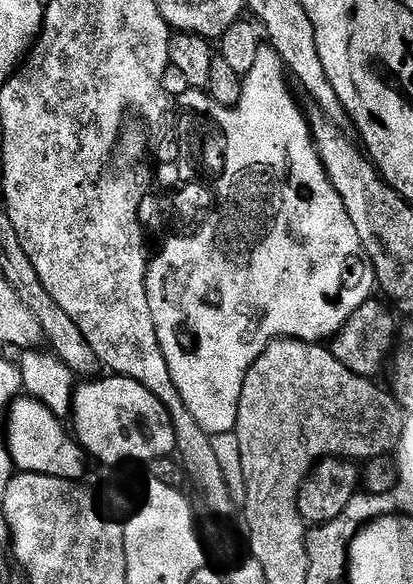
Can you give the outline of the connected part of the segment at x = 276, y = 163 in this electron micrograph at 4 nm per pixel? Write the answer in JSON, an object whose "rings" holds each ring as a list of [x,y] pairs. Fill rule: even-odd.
{"rings":[[[263,46],[259,50],[259,58],[255,58],[255,66],[251,66],[249,73],[243,77],[243,94],[235,107],[225,108],[221,104],[218,108],[209,108],[213,111],[213,116],[217,116],[217,120],[225,124],[225,132],[229,132],[231,163],[229,172],[224,172],[223,178],[219,178],[215,185],[215,207],[196,225],[198,228],[194,236],[189,236],[191,223],[176,212],[151,215],[148,213],[143,220],[150,231],[172,230],[171,237],[166,240],[156,258],[150,259],[146,267],[145,282],[146,285],[153,286],[161,263],[173,252],[173,284],[165,288],[165,309],[156,313],[157,337],[159,346],[167,358],[167,370],[173,372],[175,390],[179,390],[179,398],[183,398],[187,410],[191,410],[191,418],[195,418],[195,422],[199,422],[199,426],[203,426],[203,430],[210,436],[236,429],[239,398],[243,394],[243,378],[247,378],[247,370],[251,370],[255,358],[259,358],[259,354],[263,354],[263,350],[267,350],[267,346],[273,340],[288,338],[302,340],[308,344],[332,341],[337,331],[349,321],[351,314],[355,314],[359,306],[367,303],[375,292],[377,276],[363,250],[363,242],[359,242],[359,230],[355,230],[347,214],[347,206],[343,206],[343,198],[339,198],[329,175],[325,173],[323,162],[319,158],[316,146],[313,145],[313,129],[309,126],[306,113],[301,113],[301,108],[289,89],[289,82],[291,83],[290,77],[279,54],[270,46]]]}

